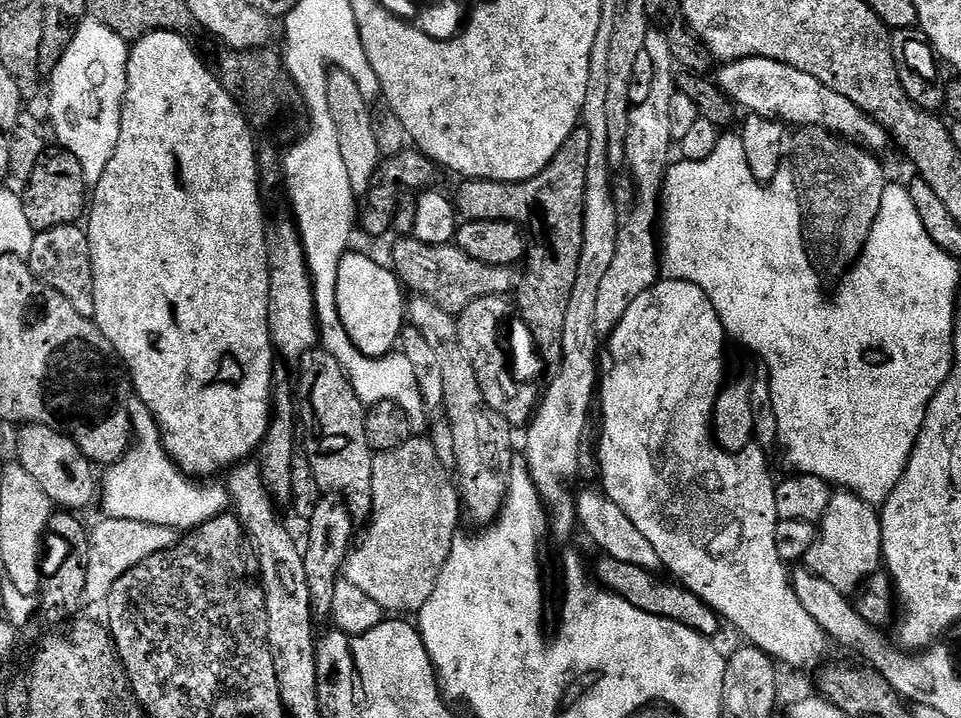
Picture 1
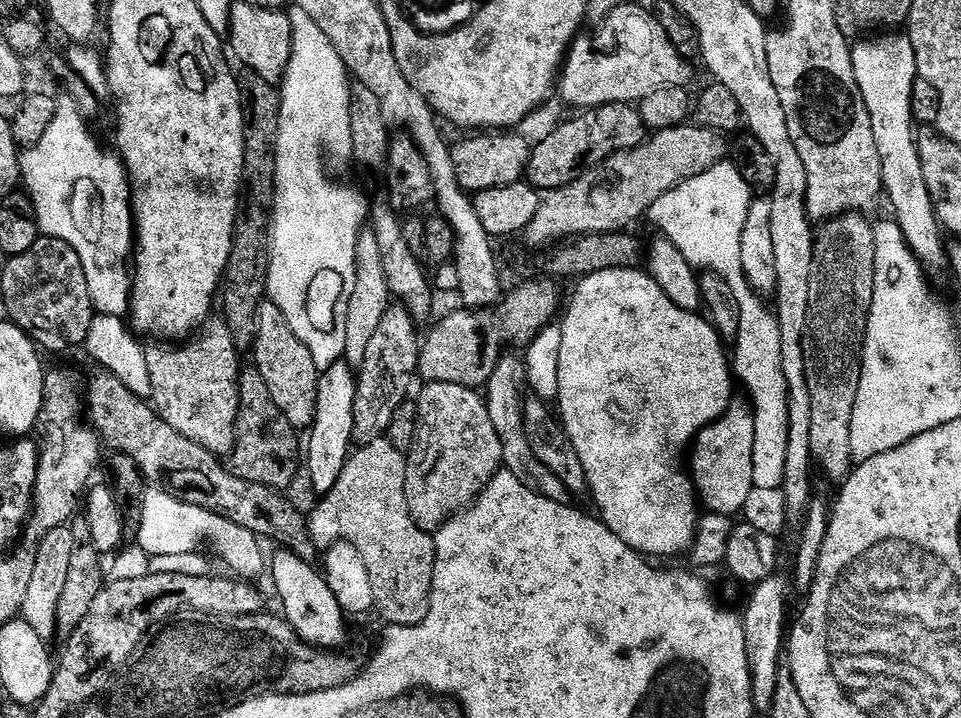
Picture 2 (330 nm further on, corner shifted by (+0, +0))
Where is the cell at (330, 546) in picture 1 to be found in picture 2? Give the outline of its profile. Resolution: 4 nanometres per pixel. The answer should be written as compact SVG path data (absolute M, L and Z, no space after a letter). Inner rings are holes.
M392 302L386 314L379 323L378 330L371 336L366 349L365 361L356 372L356 393L354 394L354 428L352 438L357 445L363 446L381 439L390 426L390 418L394 418L394 410L409 399L408 391L412 388L420 366L420 350L422 347L422 332L419 332L418 322L399 302Z

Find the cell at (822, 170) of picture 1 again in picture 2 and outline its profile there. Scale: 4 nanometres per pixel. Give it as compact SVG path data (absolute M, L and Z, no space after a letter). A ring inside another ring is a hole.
M847 212L844 216L836 216L832 220L827 221L823 225L824 228L815 233L814 239L816 245L814 246L814 266L810 270L810 306L806 310L806 334L804 335L804 357L806 358L806 386L810 386L810 407L811 407L811 425L810 425L810 450L812 451L812 459L814 461L815 467L820 468L829 476L832 480L837 480L837 482L843 482L848 479L849 472L852 471L854 467L854 461L852 459L852 451L850 450L850 422L854 418L854 402L858 398L858 382L862 378L862 362L864 361L864 339L866 338L866 330L868 329L868 319L870 318L870 310L872 309L872 303L874 302L874 224L870 219L867 220L867 215L861 214L860 212Z

